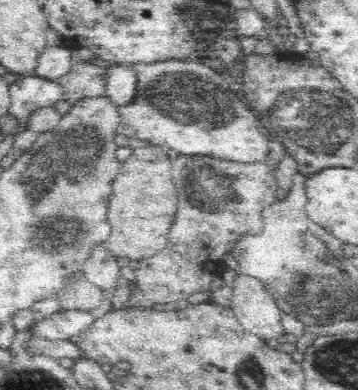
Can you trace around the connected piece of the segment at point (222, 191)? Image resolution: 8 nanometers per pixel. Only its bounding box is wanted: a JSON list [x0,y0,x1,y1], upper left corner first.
[124,155,277,311]

